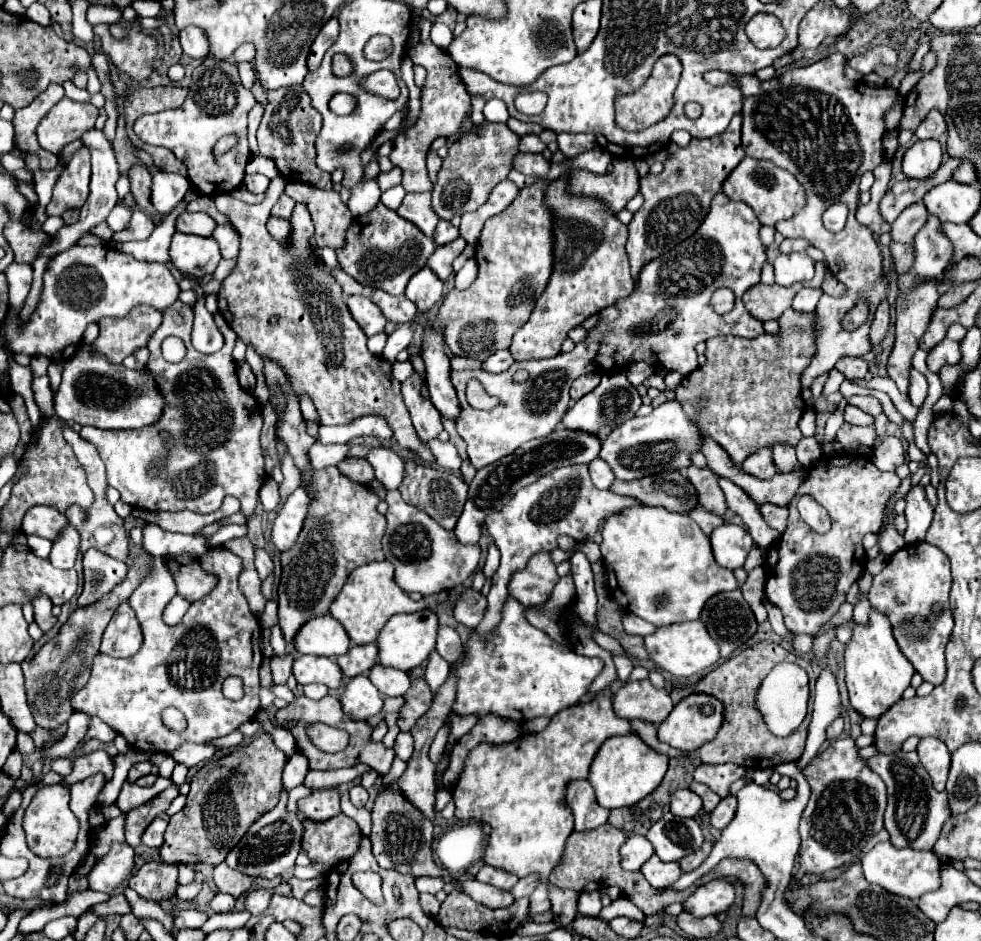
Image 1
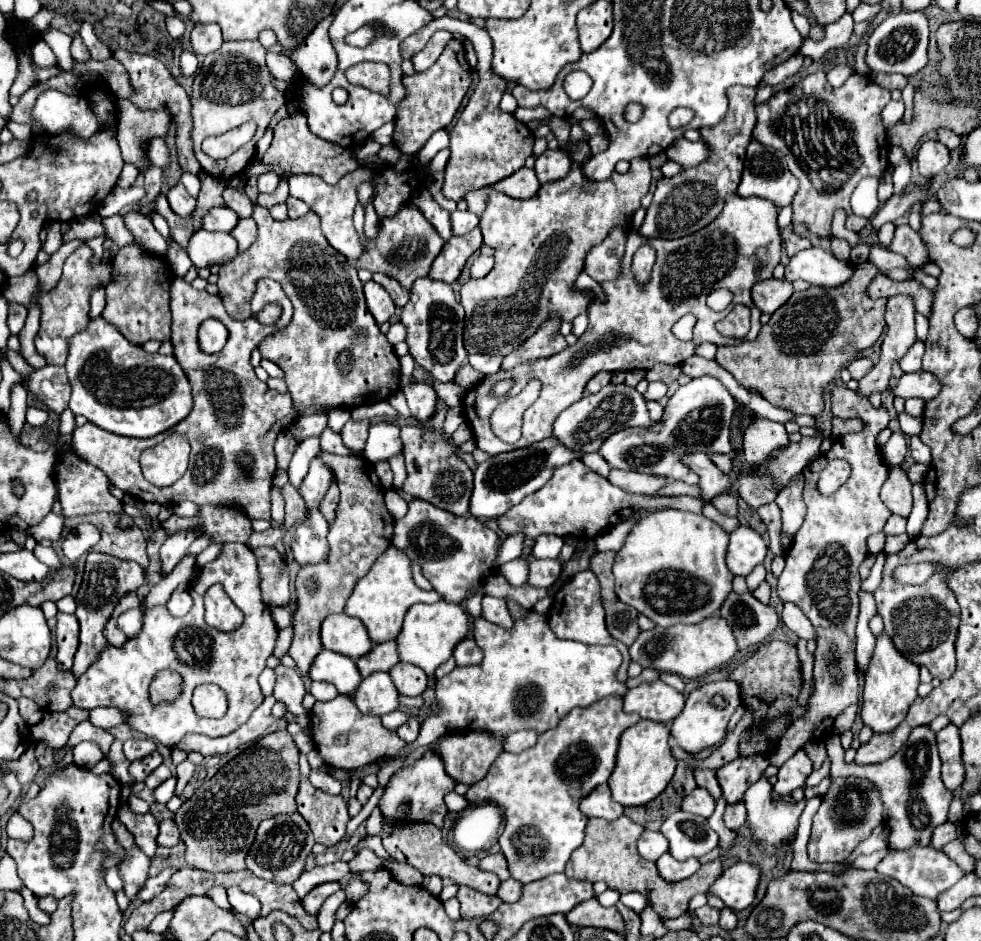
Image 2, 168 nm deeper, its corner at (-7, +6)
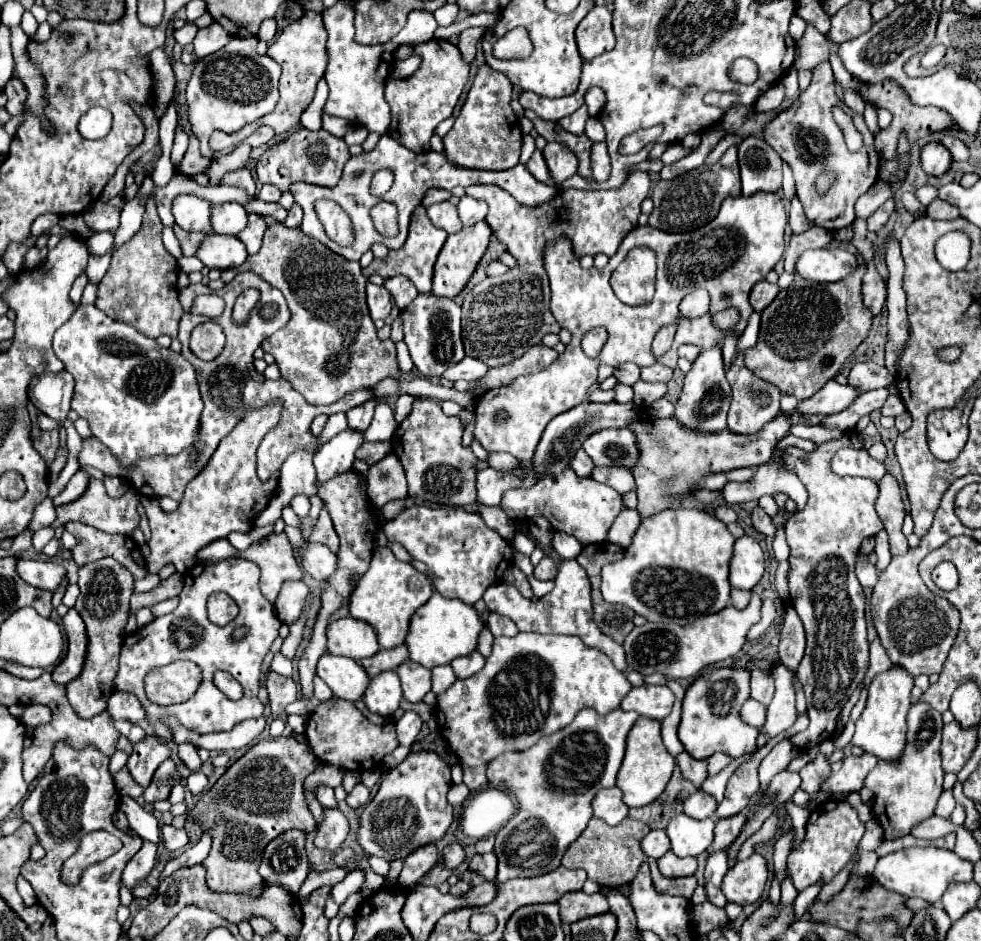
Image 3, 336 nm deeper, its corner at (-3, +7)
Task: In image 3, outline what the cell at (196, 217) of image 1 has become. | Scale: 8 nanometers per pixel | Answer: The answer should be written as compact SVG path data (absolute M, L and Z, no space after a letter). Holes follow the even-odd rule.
M222 203L222 205L212 207L210 221L212 221L214 233L238 235L246 227L248 213L238 203Z

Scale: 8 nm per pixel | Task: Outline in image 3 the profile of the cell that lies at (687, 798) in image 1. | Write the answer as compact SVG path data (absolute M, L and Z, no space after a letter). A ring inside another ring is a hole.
M702 789L692 793L686 801L684 801L684 813L692 819L706 819L712 817L716 811L716 799L708 793L704 793Z

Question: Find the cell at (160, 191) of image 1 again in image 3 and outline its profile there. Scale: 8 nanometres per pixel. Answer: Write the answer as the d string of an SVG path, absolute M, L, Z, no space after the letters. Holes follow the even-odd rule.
M178 195L172 203L172 215L184 231L212 233L210 203L196 195Z

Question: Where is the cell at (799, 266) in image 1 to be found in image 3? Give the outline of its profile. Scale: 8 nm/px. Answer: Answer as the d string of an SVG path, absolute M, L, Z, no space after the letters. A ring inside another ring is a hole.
M816 249L804 251L796 263L796 273L802 279L818 281L818 283L832 283L840 281L858 267L856 255L844 249Z

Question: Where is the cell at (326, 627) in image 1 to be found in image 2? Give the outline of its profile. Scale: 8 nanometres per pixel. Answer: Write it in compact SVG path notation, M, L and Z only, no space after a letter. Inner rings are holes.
M332 614L322 622L322 644L326 650L344 654L352 660L358 660L372 650L366 626L358 618L346 614Z

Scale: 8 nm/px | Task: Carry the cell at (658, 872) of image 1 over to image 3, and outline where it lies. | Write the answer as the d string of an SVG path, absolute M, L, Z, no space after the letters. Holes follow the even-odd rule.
M668 851L658 859L658 869L664 877L688 877L696 871L696 857L676 857Z

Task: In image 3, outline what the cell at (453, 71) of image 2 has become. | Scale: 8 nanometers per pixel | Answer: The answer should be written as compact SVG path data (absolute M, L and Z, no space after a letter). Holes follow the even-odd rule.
M430 39L420 43L414 47L414 53L420 53L422 57L420 69L406 79L390 77L386 83L386 101L392 113L392 127L388 133L410 151L424 153L430 151L434 127L452 115L454 105L458 103L458 97L468 81L470 65L462 61L458 47L446 39Z

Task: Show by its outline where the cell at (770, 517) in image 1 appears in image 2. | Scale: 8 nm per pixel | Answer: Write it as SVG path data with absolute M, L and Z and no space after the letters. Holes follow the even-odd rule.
M772 502L772 504L760 506L760 508L758 508L758 514L760 514L760 518L762 518L762 522L766 524L768 534L770 534L769 549L772 550L772 554L774 554L774 556L782 554L782 546L780 546L782 514L780 514L780 508L776 506L776 502Z

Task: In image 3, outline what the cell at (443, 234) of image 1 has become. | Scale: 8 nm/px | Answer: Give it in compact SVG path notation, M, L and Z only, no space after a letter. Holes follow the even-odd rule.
M464 195L456 209L458 209L458 217L460 217L462 225L470 227L470 225L476 225L478 221L484 221L488 205L484 201L478 201L478 199L472 199L472 197Z

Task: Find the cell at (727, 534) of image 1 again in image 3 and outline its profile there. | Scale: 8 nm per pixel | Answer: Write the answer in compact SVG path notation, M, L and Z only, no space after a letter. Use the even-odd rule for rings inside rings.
M742 535L734 543L730 559L730 585L736 589L750 591L764 573L764 553L756 539Z

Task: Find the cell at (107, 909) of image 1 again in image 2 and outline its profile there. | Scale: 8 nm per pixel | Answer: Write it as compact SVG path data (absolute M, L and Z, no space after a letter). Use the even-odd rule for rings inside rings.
M166 868L156 878L148 878L148 882L144 884L144 888L138 892L138 898L146 902L146 900L152 900L154 896L158 896L166 888L172 872L176 872L176 868Z

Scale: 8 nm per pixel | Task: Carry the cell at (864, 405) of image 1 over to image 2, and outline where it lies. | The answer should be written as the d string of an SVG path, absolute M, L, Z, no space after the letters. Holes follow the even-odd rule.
M834 386L830 390L832 394L832 412L842 418L842 420L850 420L850 418L860 418L864 422L862 432L854 432L854 434L844 434L840 438L834 440L832 448L822 454L818 460L814 460L812 464L808 464L804 468L804 500L808 506L808 514L804 524L798 528L796 536L792 538L792 546L786 552L786 566L782 570L782 574L778 576L778 596L782 598L782 602L794 602L798 608L802 608L802 612L808 616L808 620L812 622L814 630L816 630L816 652L814 652L814 692L808 700L808 708L804 712L804 716L800 716L792 728L780 738L780 742L776 744L776 748L770 752L770 764L774 766L782 766L790 756L794 756L808 740L812 738L804 738L804 736L830 736L832 728L834 728L834 720L836 716L850 704L858 702L858 670L856 670L856 656L854 656L854 646L856 646L856 620L858 620L858 590L860 590L860 576L858 570L856 572L840 572L840 558L854 558L854 560L864 560L868 556L866 550L866 538L870 534L876 534L884 528L886 520L890 518L890 510L882 504L880 500L880 488L888 478L888 466L882 460L880 448L876 446L876 436L882 428L888 426L888 412L882 406L880 410L876 410L870 400L862 400L862 396L856 396L852 390L848 388L838 388ZM834 458L842 458L848 460L852 466L852 474L850 478L838 488L836 494L832 496L820 496L816 482L820 472L824 470L828 460Z

